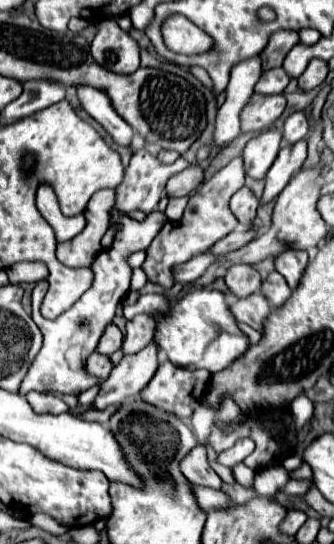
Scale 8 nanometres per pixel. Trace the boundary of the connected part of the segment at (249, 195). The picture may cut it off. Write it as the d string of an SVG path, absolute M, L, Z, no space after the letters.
M243 186L241 190L237 190L237 192L231 196L229 208L231 208L231 212L235 214L235 218L237 218L241 224L249 224L249 222L253 222L253 218L257 216L259 200L255 198L255 194L253 194L247 186Z

